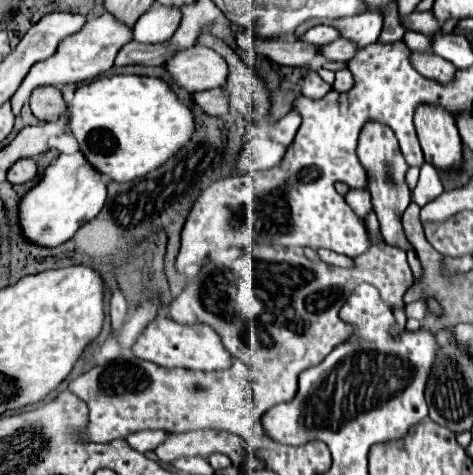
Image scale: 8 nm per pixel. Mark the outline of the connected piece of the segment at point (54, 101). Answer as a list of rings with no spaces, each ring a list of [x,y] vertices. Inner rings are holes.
[[[39,86],[31,94],[31,110],[41,122],[47,122],[51,116],[61,116],[65,106],[67,104],[55,86]]]

